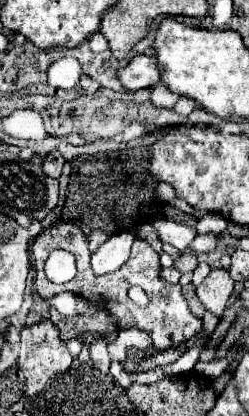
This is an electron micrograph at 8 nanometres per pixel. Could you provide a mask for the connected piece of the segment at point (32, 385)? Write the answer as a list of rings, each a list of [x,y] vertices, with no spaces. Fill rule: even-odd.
[[[45,318],[21,330],[21,352],[19,352],[17,366],[25,374],[25,396],[27,398],[37,396],[55,374],[67,372],[71,368],[71,362],[73,362],[73,356],[67,350],[67,344],[59,338],[59,328],[51,320]]]

